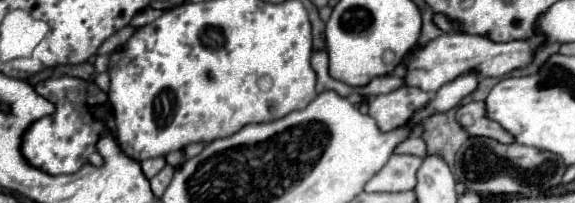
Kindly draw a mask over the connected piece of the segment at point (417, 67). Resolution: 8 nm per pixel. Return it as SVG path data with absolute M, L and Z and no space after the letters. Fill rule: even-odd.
M448 33L448 37L440 35L428 41L424 47L418 47L410 53L406 63L404 85L420 87L428 93L436 93L444 83L460 77L460 73L468 73L468 69L476 69L482 77L502 77L518 67L528 65L538 47L540 47L540 37L530 37L526 41L492 43L488 41L488 37L476 37L468 33Z

